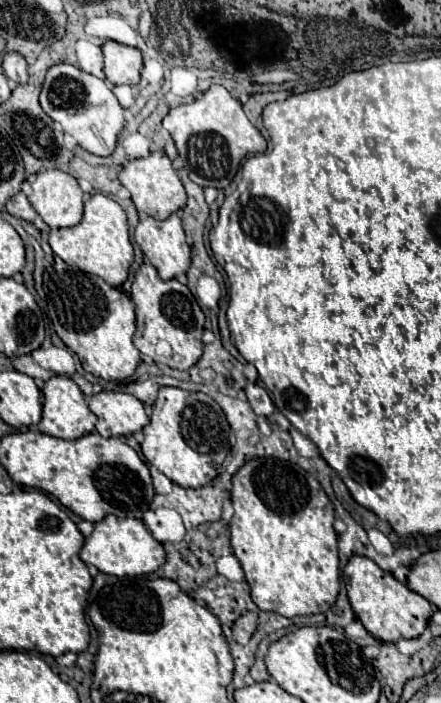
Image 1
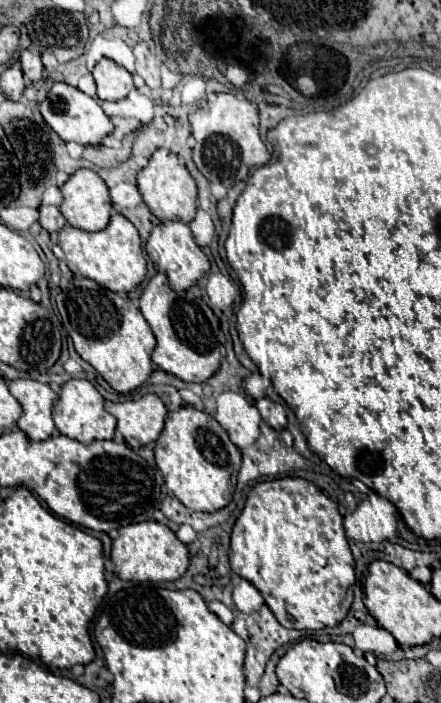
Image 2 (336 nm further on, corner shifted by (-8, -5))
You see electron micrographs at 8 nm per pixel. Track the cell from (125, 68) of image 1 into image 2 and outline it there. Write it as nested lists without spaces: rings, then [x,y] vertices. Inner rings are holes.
[[[101,58],[93,68],[93,78],[97,84],[97,98],[117,102],[125,98],[135,86],[133,76],[119,64],[109,58]]]

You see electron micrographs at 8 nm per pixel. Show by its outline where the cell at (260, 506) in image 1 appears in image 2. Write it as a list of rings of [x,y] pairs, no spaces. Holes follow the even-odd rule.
[[[279,478],[259,482],[247,496],[245,508],[239,514],[231,532],[231,570],[249,580],[265,598],[275,618],[285,628],[321,630],[337,626],[351,608],[351,588],[355,584],[355,562],[345,536],[343,516],[337,504],[329,500],[313,482],[301,478]]]

